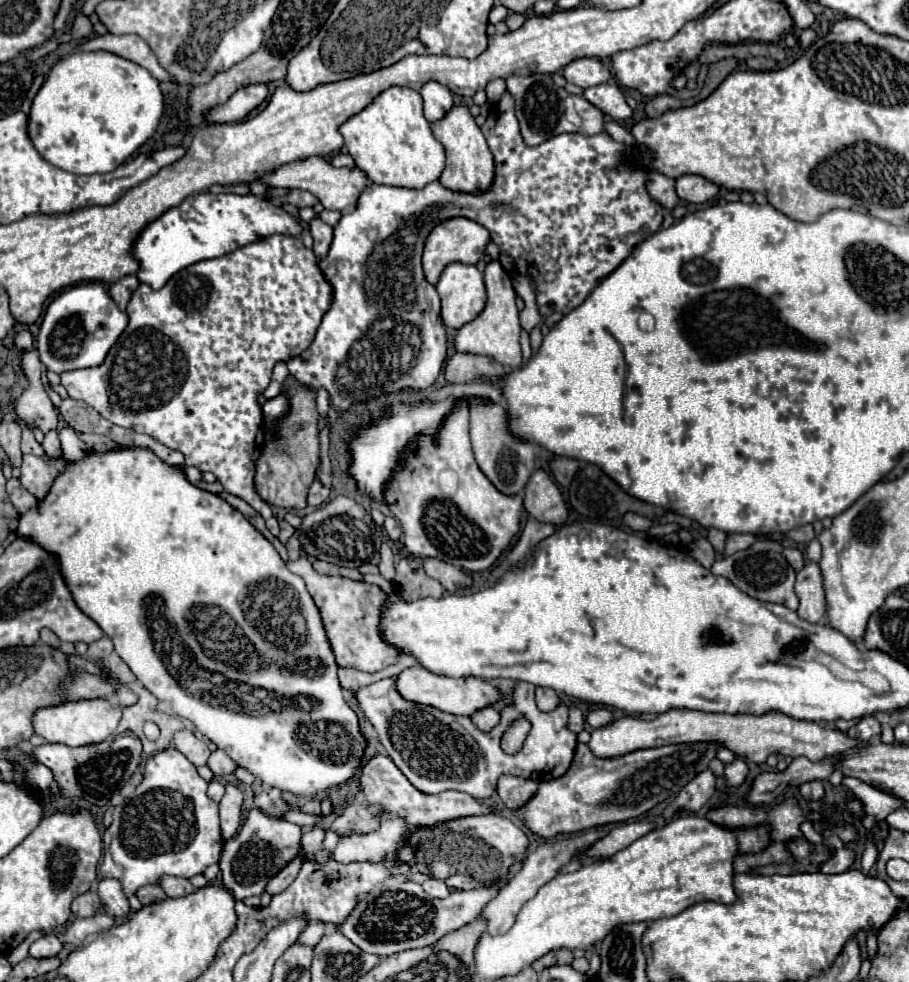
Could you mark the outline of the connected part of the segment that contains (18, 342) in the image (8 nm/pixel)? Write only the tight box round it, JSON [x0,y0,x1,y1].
[14,330,32,350]

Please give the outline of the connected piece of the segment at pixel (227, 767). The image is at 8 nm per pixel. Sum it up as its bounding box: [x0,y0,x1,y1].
[208,750,238,778]

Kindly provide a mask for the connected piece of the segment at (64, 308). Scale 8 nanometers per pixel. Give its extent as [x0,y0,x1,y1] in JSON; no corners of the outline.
[36,282,128,374]

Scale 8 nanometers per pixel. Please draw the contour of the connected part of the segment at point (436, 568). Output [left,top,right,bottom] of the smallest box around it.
[424,558,472,592]

